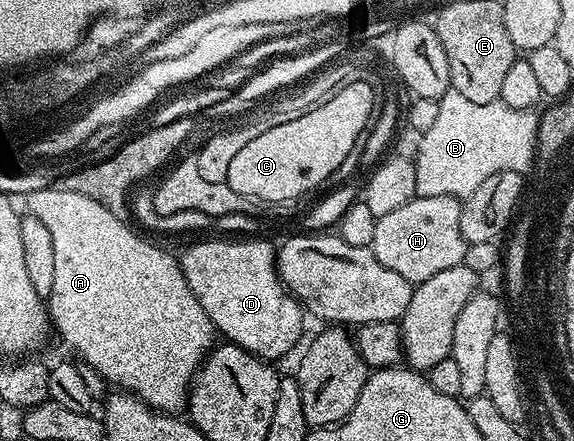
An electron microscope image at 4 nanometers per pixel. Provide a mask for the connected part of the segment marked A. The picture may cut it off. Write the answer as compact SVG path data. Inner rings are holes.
M61 186L37 190L25 197L26 211L41 218L53 237L53 290L49 315L54 331L76 352L78 359L93 366L108 385L130 392L158 412L179 414L187 408L187 394L195 373L207 359L217 333L205 306L189 290L185 274L173 255L130 232L105 206L85 194L73 194Z

